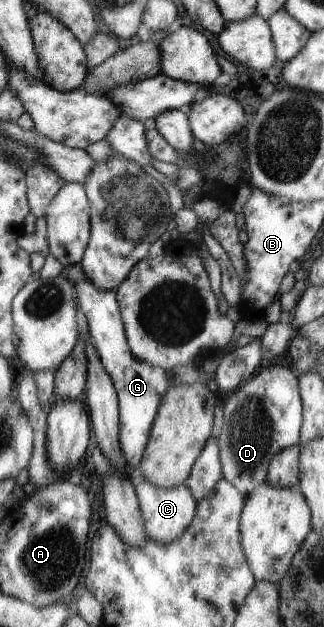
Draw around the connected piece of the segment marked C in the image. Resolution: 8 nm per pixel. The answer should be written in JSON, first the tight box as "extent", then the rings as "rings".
{"extent":[134,479,196,543],"rings":[[[138,479],[134,489],[148,540],[156,543],[170,543],[178,539],[184,533],[184,529],[188,529],[188,525],[192,523],[192,517],[196,513],[196,503],[183,484],[170,488],[154,487],[152,483]]]}

